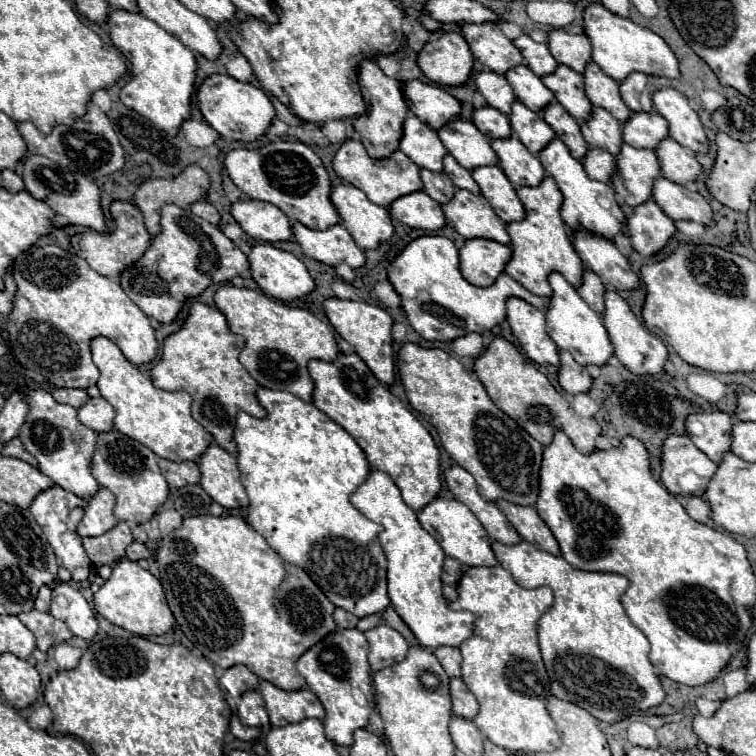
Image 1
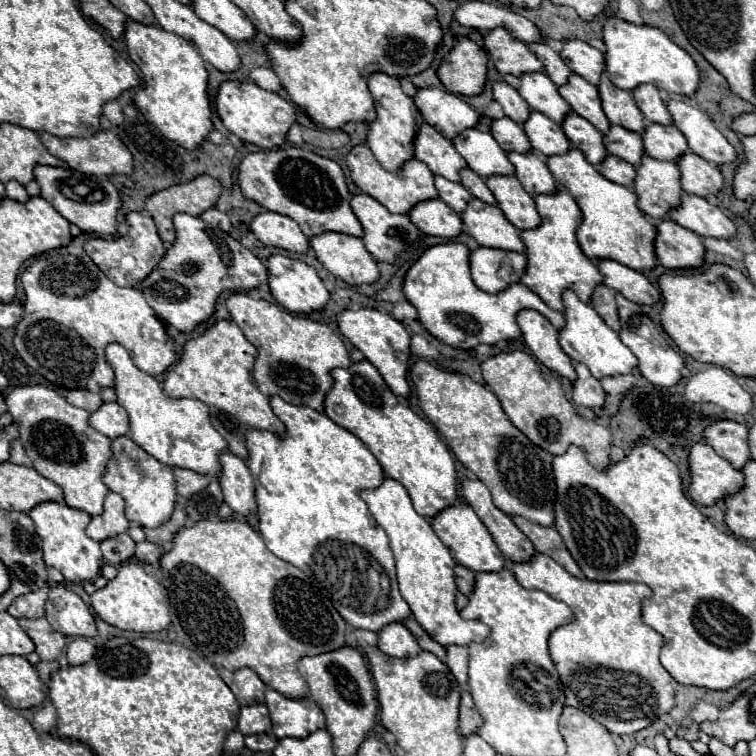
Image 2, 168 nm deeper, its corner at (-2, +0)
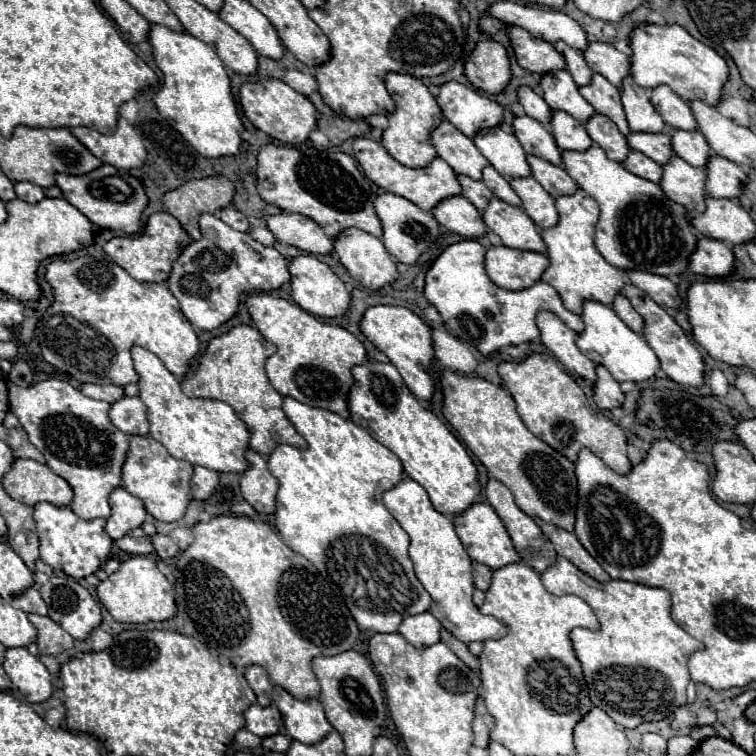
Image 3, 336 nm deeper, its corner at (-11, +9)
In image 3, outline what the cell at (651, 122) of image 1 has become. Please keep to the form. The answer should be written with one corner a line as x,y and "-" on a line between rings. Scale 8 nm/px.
674,131
672,147
678,157
700,169
706,169
706,163
712,157
712,149
700,131

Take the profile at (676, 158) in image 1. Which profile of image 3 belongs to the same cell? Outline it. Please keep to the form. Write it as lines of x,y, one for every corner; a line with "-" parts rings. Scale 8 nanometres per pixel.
712,155
706,165
706,191
714,199
736,199
748,181
746,171
724,157

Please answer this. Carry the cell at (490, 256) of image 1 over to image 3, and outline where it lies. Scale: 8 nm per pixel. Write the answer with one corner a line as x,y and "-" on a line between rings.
490,247
486,251
486,273
502,289
522,291
540,281
550,265
546,255
510,247

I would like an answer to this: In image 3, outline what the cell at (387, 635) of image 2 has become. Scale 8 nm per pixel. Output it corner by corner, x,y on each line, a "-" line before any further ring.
420,613
406,617
398,629
402,637
406,637
414,647
430,647
440,641
440,629
442,623
430,613

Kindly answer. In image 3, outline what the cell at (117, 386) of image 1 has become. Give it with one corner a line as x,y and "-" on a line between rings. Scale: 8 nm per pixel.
132,347
132,359
134,369
140,375
140,399
148,407
150,437
162,443
172,457
208,467
218,473
244,473
250,467
244,457
250,443
248,425
228,403
186,397
180,389
180,379
164,367
160,357
142,347

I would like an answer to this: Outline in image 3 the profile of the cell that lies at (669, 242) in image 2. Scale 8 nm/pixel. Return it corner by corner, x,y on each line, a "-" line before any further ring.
700,237
696,253
692,253
690,269
704,277
728,277
734,271
734,263
736,259
730,245
724,241

